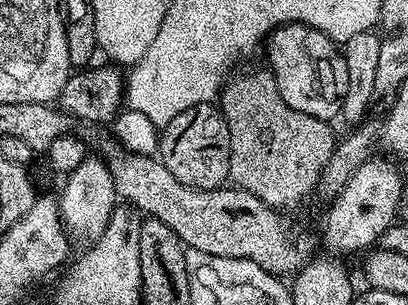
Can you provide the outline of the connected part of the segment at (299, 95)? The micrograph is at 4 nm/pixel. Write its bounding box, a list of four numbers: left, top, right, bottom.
[266,24,348,122]

